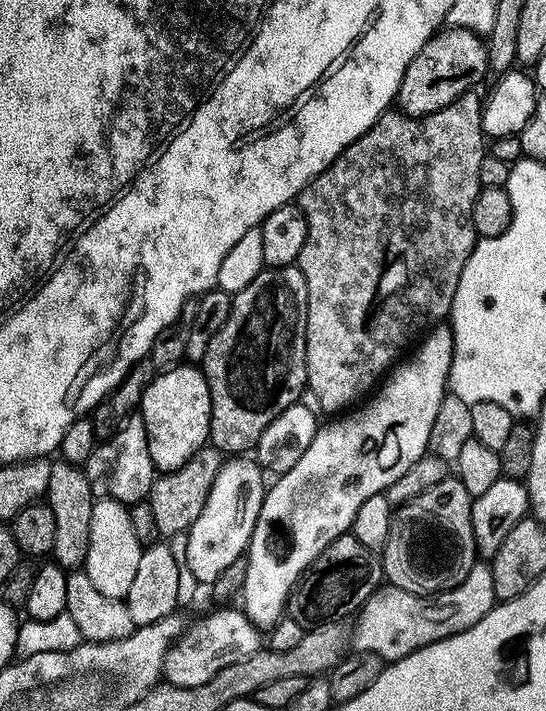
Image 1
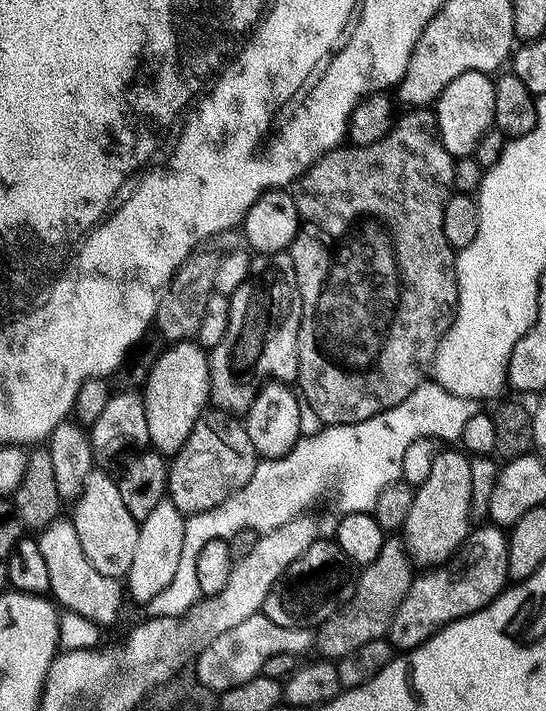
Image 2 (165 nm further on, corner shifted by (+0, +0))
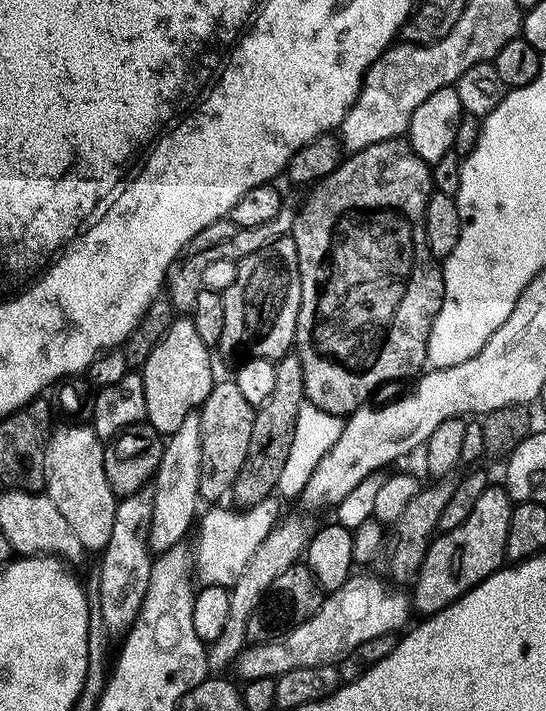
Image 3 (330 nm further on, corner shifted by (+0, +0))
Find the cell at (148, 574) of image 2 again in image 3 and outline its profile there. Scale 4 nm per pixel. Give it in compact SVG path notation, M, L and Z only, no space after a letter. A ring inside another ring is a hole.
M193 414L178 426L174 435L167 437L162 454L162 462L154 477L153 518L150 520L148 546L156 554L167 554L193 529L198 516L196 503L201 503L200 467L202 466L202 438L200 437L200 418Z

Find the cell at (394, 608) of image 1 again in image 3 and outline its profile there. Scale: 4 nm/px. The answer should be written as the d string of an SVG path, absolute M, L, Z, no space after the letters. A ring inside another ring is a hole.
M489 486L482 490L474 510L466 517L466 522L454 526L454 530L440 532L426 550L420 571L414 577L410 588L413 609L421 617L433 616L462 598L472 588L476 588L486 578L499 572L506 560L506 534L510 534L510 514L513 500L502 486Z

